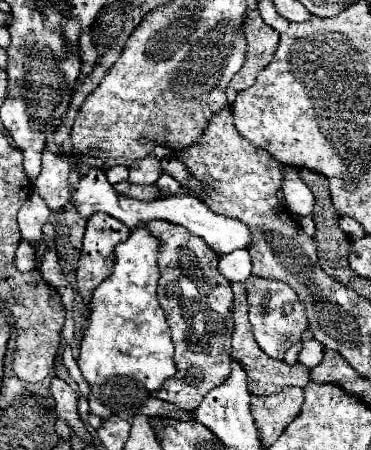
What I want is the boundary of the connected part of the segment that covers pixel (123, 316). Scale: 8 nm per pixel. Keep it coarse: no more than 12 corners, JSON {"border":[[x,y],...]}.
{"border":[[144,224],[92,292],[90,412],[140,414],[176,374]]}

